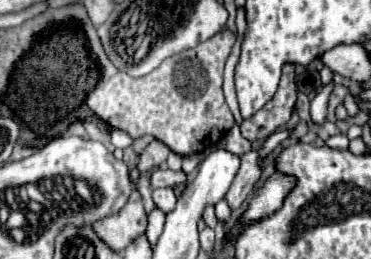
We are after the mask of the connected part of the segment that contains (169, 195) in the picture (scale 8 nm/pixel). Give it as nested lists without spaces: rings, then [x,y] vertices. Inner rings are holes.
[[[156,188],[154,190],[154,204],[158,208],[162,208],[164,212],[170,212],[174,210],[176,206],[176,194],[172,188]]]

